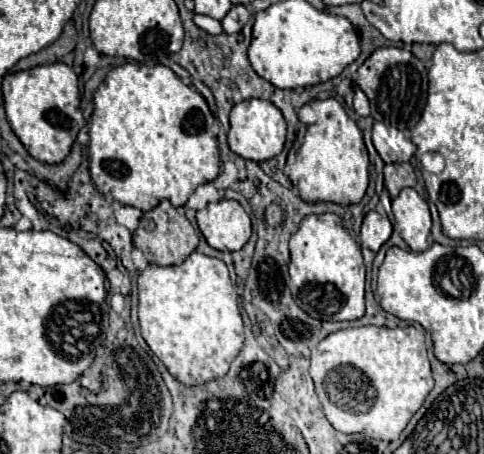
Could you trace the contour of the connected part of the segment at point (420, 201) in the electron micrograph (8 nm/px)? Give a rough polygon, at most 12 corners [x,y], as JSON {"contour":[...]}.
{"contour":[[414,189],[392,199],[394,231],[424,251],[430,211]]}

